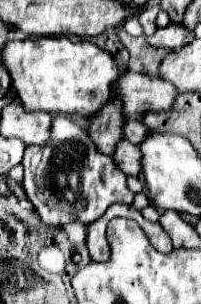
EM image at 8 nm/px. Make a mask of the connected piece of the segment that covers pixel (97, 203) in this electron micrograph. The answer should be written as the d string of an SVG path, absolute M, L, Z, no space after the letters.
M67 115L53 117L47 145L29 145L25 149L23 167L23 187L27 197L35 205L41 221L51 227L61 227L69 221L89 225L99 219L109 205L133 203L133 191L129 191L125 175L115 167L113 159L99 153L89 133Z

